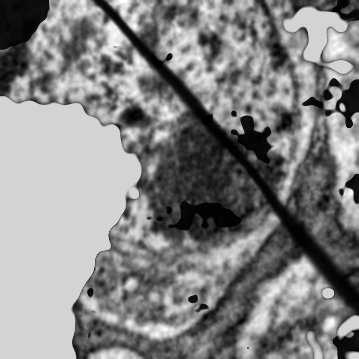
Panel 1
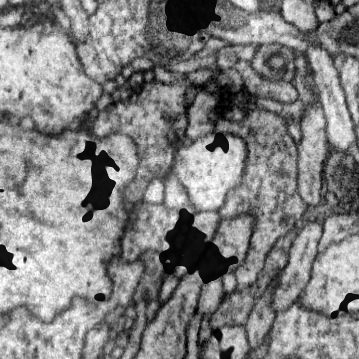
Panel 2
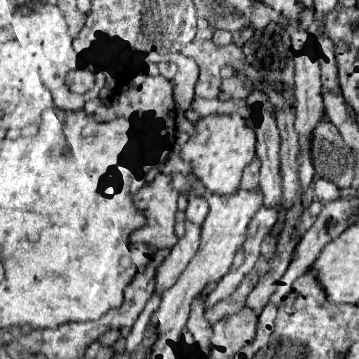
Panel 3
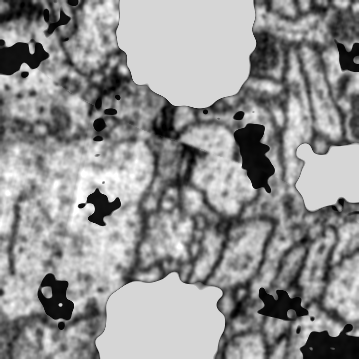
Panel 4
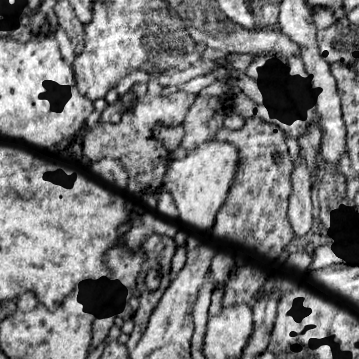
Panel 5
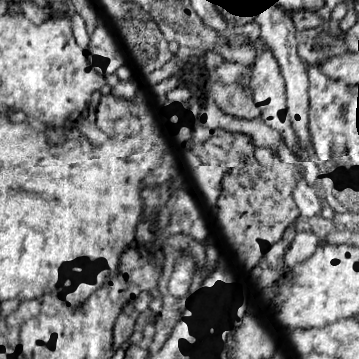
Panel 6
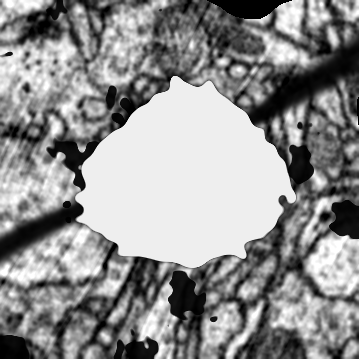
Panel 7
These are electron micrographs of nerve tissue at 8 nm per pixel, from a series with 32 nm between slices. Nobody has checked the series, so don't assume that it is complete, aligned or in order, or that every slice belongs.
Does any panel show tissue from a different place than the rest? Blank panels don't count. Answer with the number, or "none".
1

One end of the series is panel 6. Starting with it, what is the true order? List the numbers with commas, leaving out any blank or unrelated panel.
6, 5, 2, 4, 7, 3

